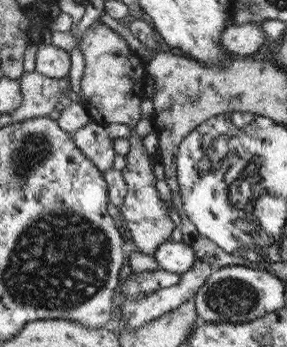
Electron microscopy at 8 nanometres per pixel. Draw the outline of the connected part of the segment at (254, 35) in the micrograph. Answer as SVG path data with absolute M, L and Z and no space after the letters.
M262 21L226 26L220 32L220 47L238 56L251 55L254 51L258 51L258 48L266 43L264 33L260 31L260 24Z

